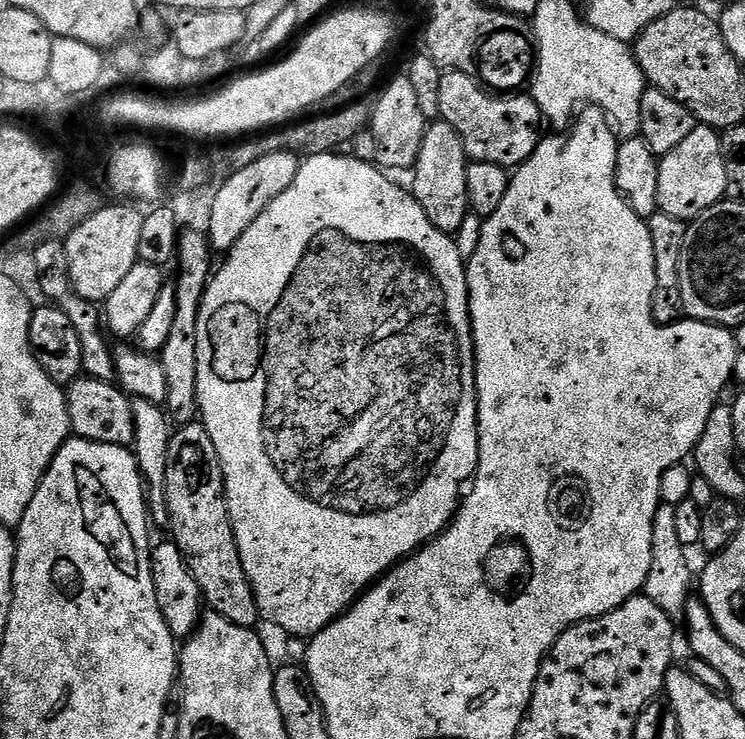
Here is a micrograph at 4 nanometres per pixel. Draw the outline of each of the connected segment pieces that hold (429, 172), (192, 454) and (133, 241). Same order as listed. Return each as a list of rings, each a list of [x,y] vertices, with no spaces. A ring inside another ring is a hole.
[[[433,121],[424,131],[422,150],[416,159],[413,196],[434,226],[454,236],[470,213],[466,174],[469,166],[464,139],[449,123]]]
[[[203,423],[185,424],[171,433],[170,458],[166,458],[164,493],[168,503],[168,524],[170,529],[172,528],[171,539],[178,546],[178,550],[182,550],[186,566],[190,566],[190,574],[194,574],[194,582],[198,582],[200,587],[203,603],[211,611],[222,614],[222,618],[234,622],[234,626],[255,629],[256,623],[261,623],[262,617],[258,610],[258,602],[254,598],[254,590],[250,586],[250,578],[246,578],[246,570],[238,554],[232,519],[228,513],[228,498],[224,495],[224,471],[214,450],[214,442]]]
[[[112,202],[98,214],[86,218],[78,230],[63,241],[69,259],[69,278],[72,290],[84,300],[103,302],[114,294],[114,289],[126,279],[140,260],[138,241],[142,234],[145,213],[128,202]],[[116,203],[116,204],[112,204]]]

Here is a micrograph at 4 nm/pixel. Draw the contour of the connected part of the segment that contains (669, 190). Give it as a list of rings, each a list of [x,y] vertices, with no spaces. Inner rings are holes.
[[[698,126],[686,134],[686,139],[674,146],[670,154],[659,157],[659,211],[670,214],[670,218],[691,222],[729,195],[726,158],[722,154],[720,137],[721,133],[717,129]]]

